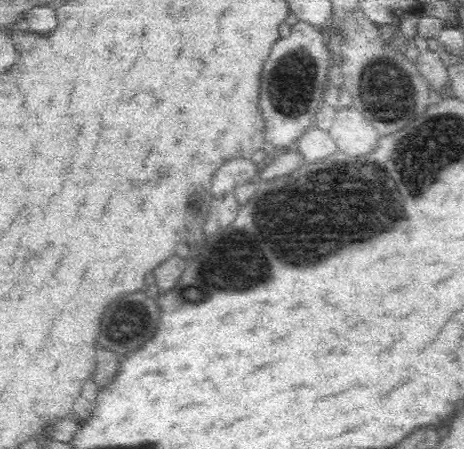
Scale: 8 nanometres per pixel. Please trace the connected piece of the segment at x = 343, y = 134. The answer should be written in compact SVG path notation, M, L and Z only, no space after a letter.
M353 104L339 107L329 133L342 152L354 156L376 148L380 138L378 129Z

